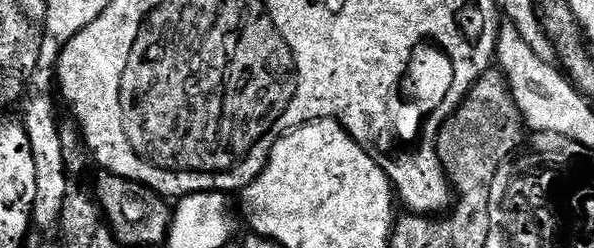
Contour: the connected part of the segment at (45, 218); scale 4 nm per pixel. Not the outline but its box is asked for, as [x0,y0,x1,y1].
[21,96,69,229]

